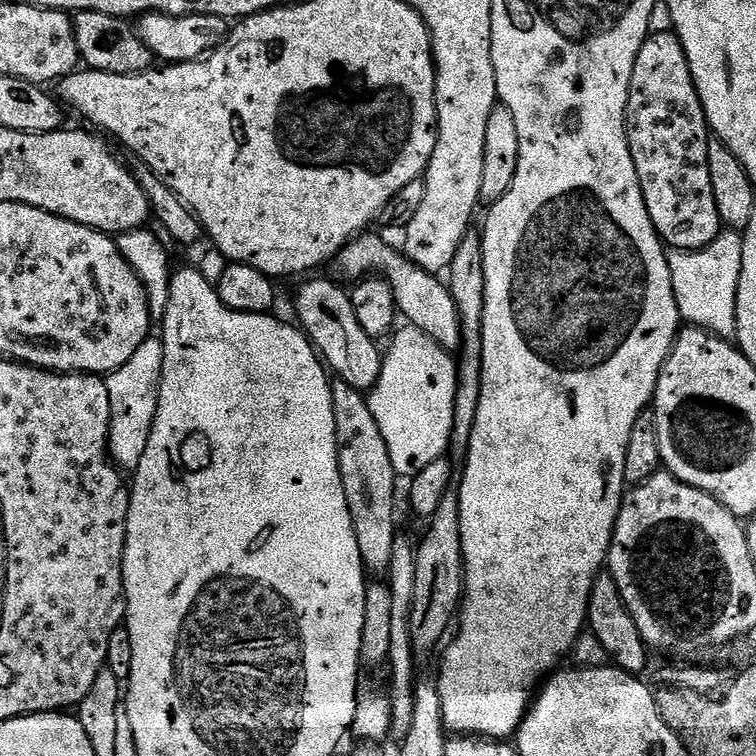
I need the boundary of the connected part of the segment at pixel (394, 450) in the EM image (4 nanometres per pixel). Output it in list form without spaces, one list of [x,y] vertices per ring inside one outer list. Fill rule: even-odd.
[[[411,326],[397,327],[390,343],[383,353],[382,374],[367,393],[368,405],[382,438],[386,438],[397,477],[411,478],[426,470],[430,462],[445,459],[448,452],[454,426],[457,361],[434,338]]]

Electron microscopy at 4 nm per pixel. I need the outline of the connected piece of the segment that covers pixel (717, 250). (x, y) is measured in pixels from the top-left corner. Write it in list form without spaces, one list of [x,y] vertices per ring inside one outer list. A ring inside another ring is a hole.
[[[724,230],[704,248],[695,252],[668,252],[670,278],[674,282],[674,298],[678,302],[681,321],[702,328],[714,336],[731,341],[736,334],[736,291],[742,274],[744,237],[739,231]]]

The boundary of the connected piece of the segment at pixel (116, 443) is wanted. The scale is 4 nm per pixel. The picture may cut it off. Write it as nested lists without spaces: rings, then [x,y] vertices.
[[[150,338],[142,342],[138,350],[134,350],[134,355],[130,358],[130,362],[126,362],[126,366],[118,366],[118,370],[109,372],[106,377],[110,390],[108,450],[113,461],[121,469],[134,470],[138,462],[142,462],[142,454],[146,451],[146,442],[150,438],[154,414],[158,410],[163,361],[163,339]]]

